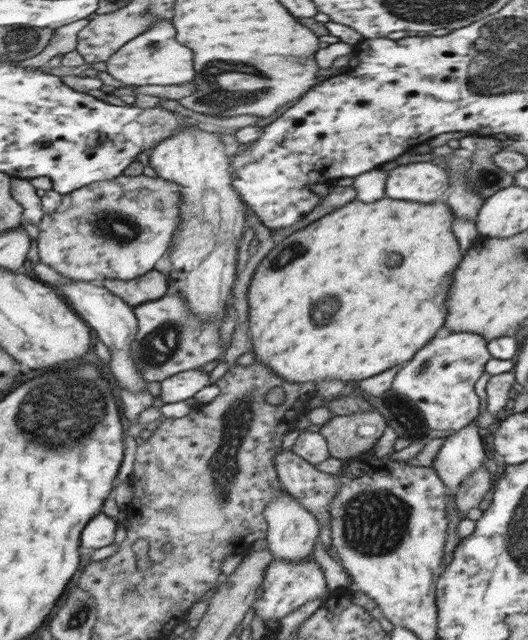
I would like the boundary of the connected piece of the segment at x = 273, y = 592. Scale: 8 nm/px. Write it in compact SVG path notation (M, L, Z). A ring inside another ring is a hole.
M314 556L300 561L286 561L283 559L271 561L267 567L262 587L265 592L261 598L257 598L254 602L254 614L259 615L264 623L273 618L281 620L305 602L319 597L326 597L330 594L324 570L316 562Z

